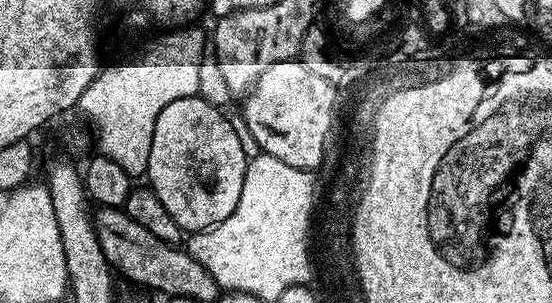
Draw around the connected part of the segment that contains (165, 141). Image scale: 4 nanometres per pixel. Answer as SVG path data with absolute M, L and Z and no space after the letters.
M196 95L176 99L157 115L145 177L180 229L202 231L233 215L248 160L249 153L243 150L243 141L230 119L213 102Z

